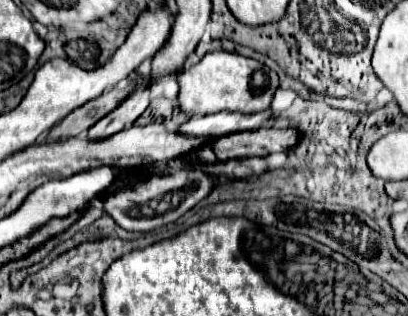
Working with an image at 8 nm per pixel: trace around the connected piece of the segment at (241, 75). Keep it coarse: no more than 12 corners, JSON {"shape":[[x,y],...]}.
{"shape":[[211,51],[181,71],[189,115],[271,107],[279,77],[255,59]]}

